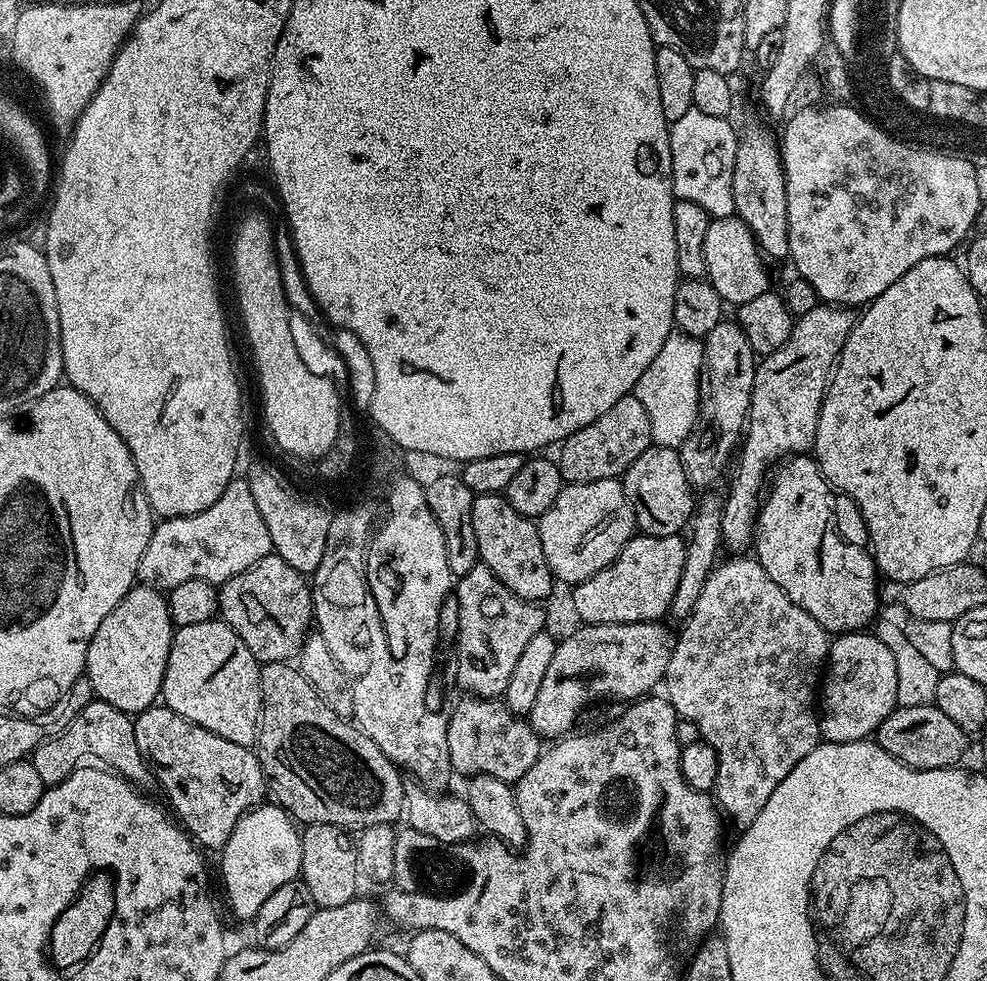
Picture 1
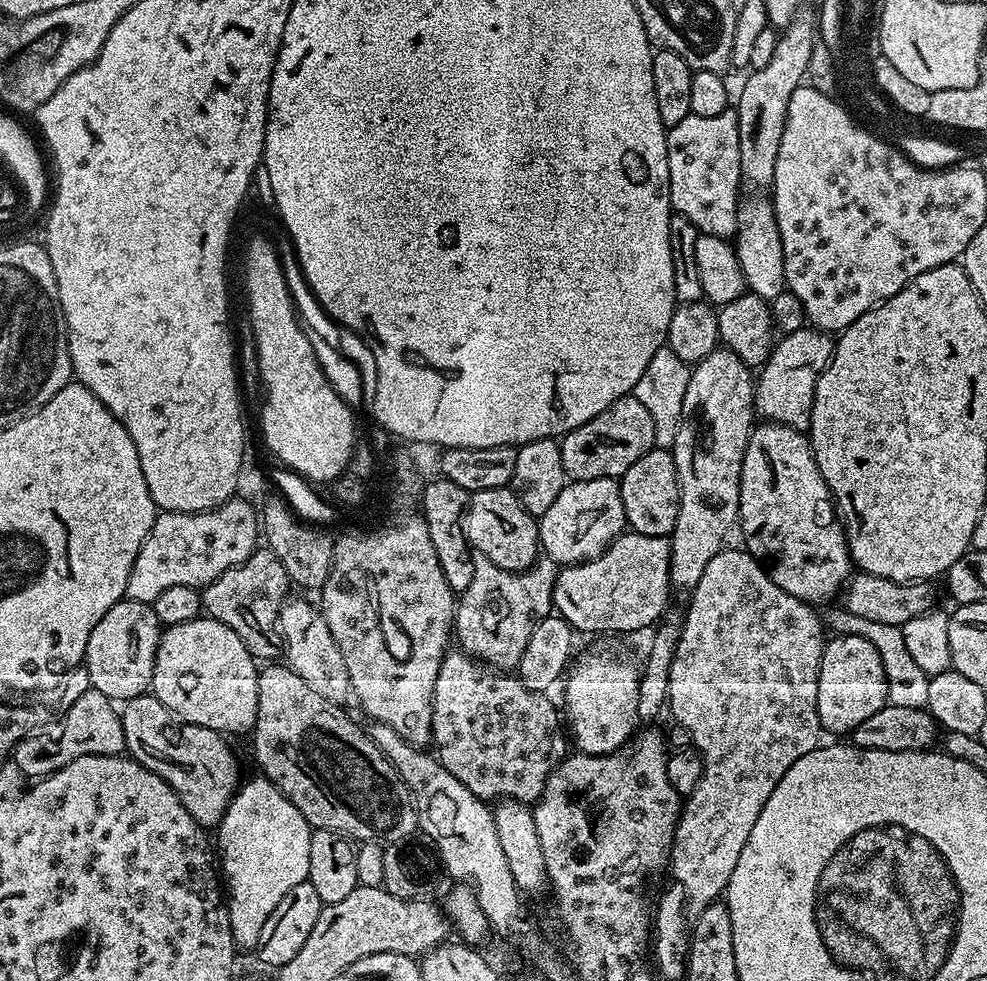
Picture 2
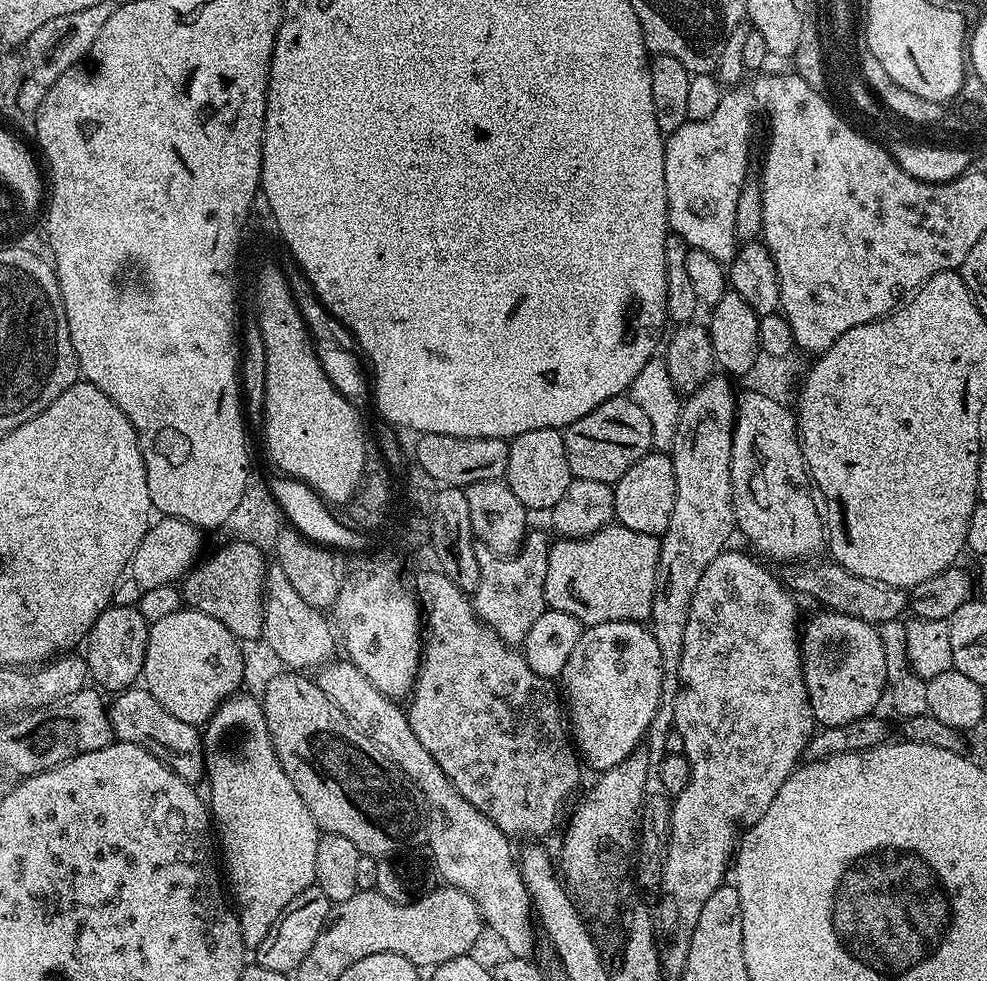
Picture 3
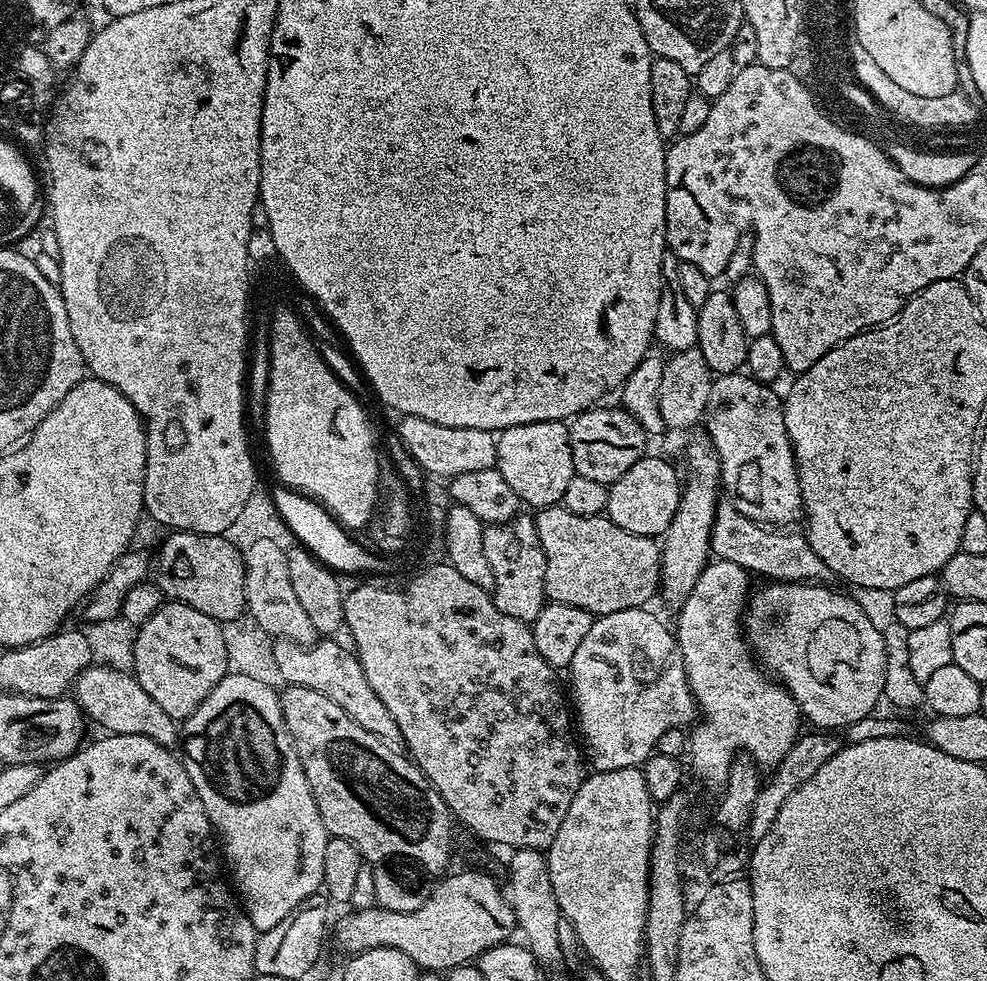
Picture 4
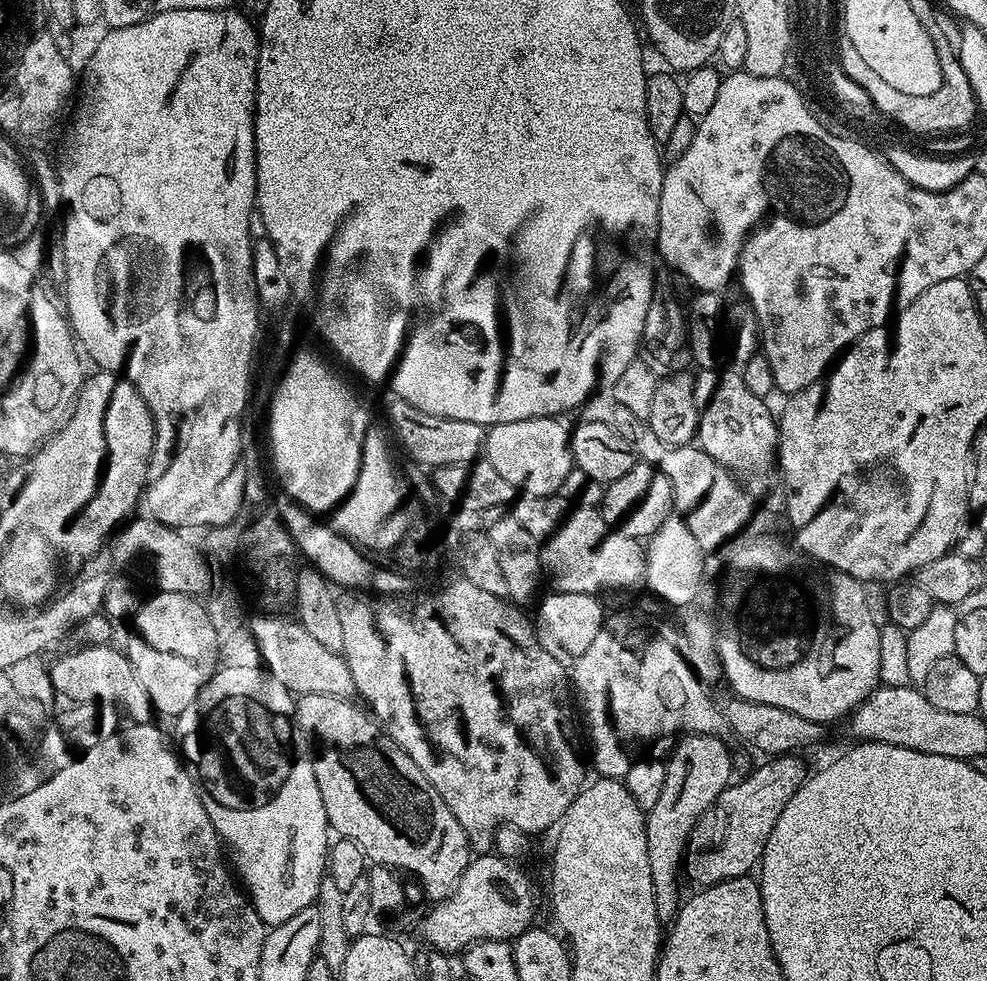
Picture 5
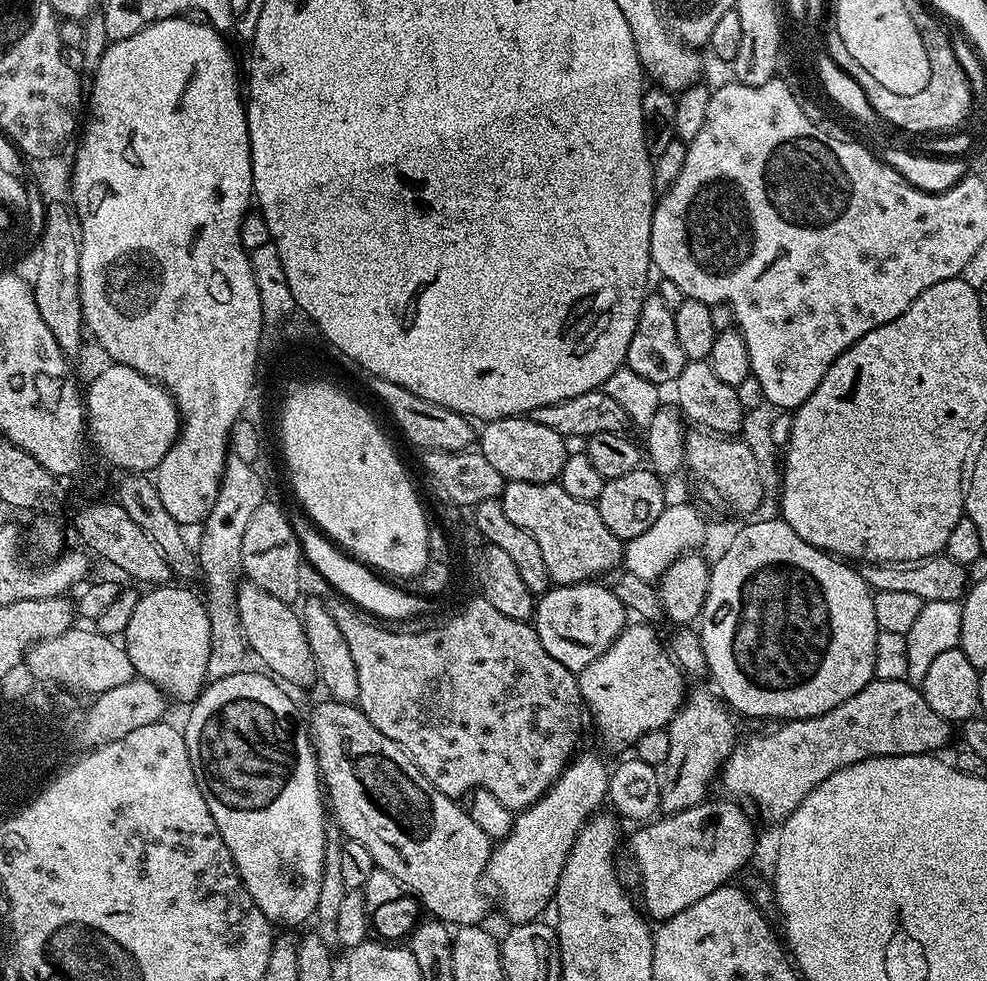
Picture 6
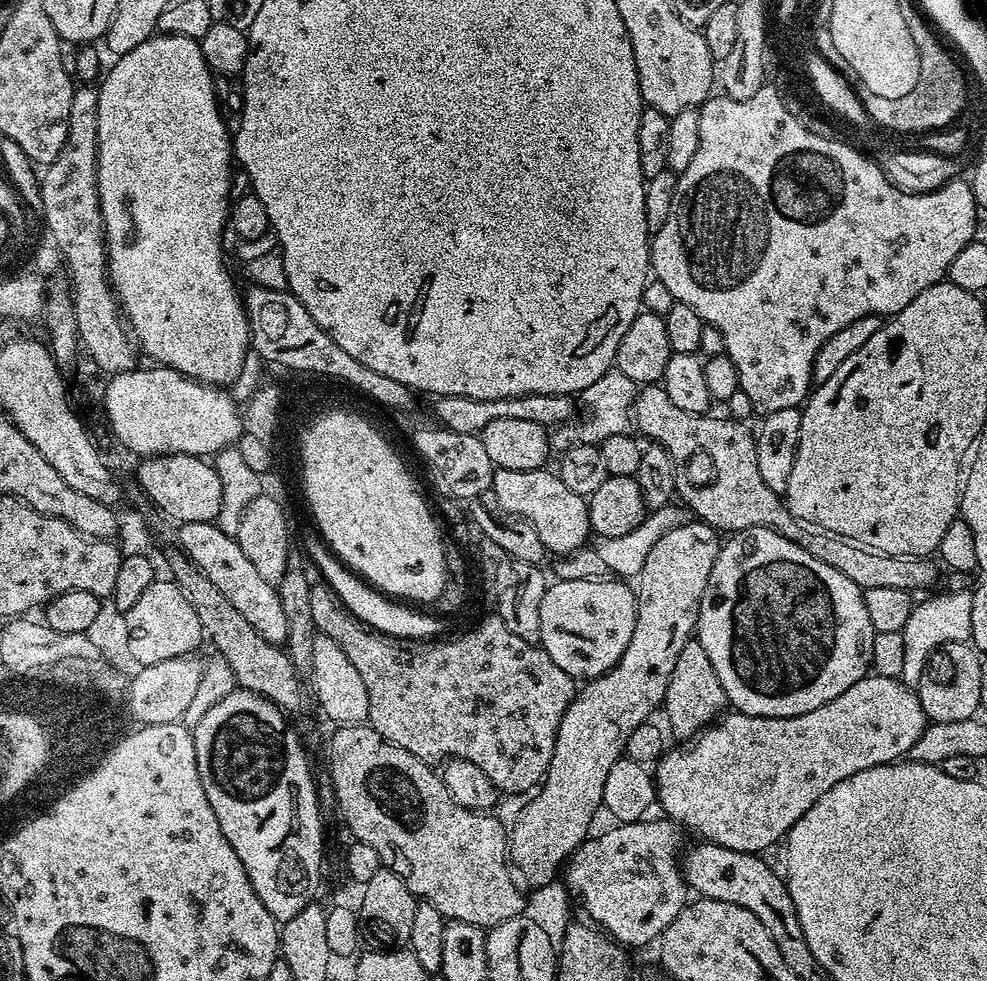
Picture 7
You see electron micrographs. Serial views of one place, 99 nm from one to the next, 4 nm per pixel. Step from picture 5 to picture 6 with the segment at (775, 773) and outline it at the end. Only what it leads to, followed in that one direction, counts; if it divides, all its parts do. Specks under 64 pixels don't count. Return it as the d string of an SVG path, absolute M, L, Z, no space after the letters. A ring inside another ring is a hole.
M732 798L723 799L709 799L637 827L640 829L632 836L632 860L640 879L638 900L653 921L666 921L686 910L686 906L694 906L698 898L706 898L706 894L725 887L731 881L728 879L742 871L755 854L753 817L744 813L743 803Z

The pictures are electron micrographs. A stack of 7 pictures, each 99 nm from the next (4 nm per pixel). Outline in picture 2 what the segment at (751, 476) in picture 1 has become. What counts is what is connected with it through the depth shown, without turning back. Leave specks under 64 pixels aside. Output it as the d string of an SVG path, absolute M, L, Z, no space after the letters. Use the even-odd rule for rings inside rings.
M805 326L775 341L770 358L754 380L754 408L765 421L807 429L812 422L816 379L832 359L834 340L829 333Z

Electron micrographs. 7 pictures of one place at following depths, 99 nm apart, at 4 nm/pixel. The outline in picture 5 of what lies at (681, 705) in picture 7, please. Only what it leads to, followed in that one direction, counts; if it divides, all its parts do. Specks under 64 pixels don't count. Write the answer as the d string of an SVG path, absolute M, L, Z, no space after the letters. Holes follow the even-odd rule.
M691 734L685 735L683 739L677 743L675 750L665 763L666 782L662 782L658 802L654 802L654 806L647 809L644 817L646 850L650 858L650 874L654 882L654 906L661 922L671 922L682 903L682 895L680 896L682 859L692 837L692 832L696 828L696 823L705 819L706 813L704 811L707 808L709 811L715 805L718 794L722 794L722 790L726 790L734 780L734 775L732 776L732 756L728 753L729 745L725 741L718 739L716 736Z

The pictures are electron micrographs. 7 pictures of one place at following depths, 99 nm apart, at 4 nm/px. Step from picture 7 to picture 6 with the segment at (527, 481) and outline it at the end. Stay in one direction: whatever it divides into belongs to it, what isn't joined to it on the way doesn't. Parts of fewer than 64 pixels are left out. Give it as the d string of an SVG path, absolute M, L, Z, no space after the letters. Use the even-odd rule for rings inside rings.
M509 480L498 498L502 502L502 510L506 510L506 518L510 518L514 526L522 526L531 534L534 542L538 542L538 547L542 549L542 558L546 562L549 581L553 585L592 582L600 578L603 572L611 573L621 563L622 541L614 534L610 534L606 522L602 522L602 514L598 514L595 503L566 494L566 490L562 490L559 482L539 484Z

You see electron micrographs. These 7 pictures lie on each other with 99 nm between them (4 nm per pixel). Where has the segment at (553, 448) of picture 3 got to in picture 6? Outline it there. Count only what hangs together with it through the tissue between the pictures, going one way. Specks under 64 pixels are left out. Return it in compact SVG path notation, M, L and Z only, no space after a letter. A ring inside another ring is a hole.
M522 416L487 421L478 432L478 450L484 455L486 462L490 462L490 466L494 466L498 474L502 474L505 482L553 483L570 455L570 448L564 444L567 444L565 437Z

